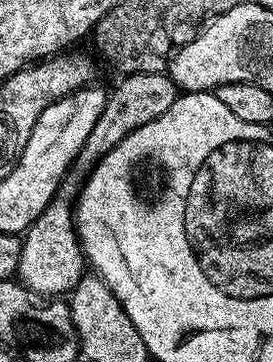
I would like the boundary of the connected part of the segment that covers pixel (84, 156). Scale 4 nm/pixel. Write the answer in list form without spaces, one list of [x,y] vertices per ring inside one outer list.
[[[137,73],[118,80],[115,91],[110,92],[107,105],[97,125],[93,125],[93,133],[89,133],[89,141],[81,149],[81,153],[73,164],[74,173],[68,174],[63,184],[59,186],[59,195],[33,221],[23,235],[21,249],[21,265],[19,266],[18,282],[22,283],[32,295],[40,297],[63,297],[83,278],[85,274],[85,256],[83,246],[79,244],[79,233],[75,221],[73,203],[63,199],[65,195],[78,196],[81,190],[80,177],[86,176],[91,168],[105,157],[121,140],[133,133],[133,129],[141,129],[141,125],[149,125],[161,113],[165,113],[173,105],[177,97],[177,88],[170,74],[167,73]]]

